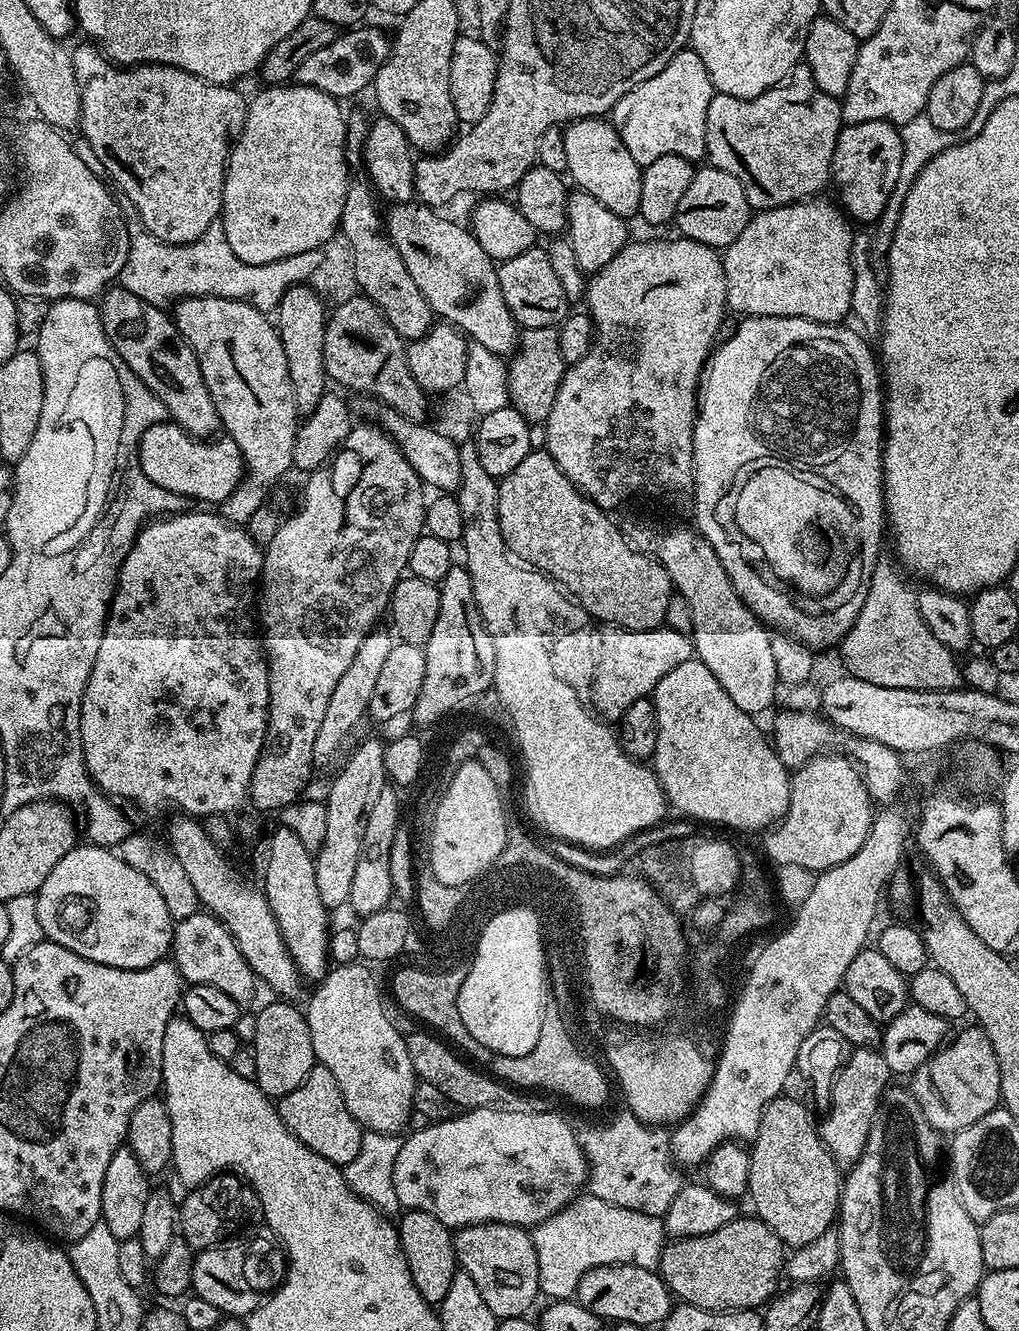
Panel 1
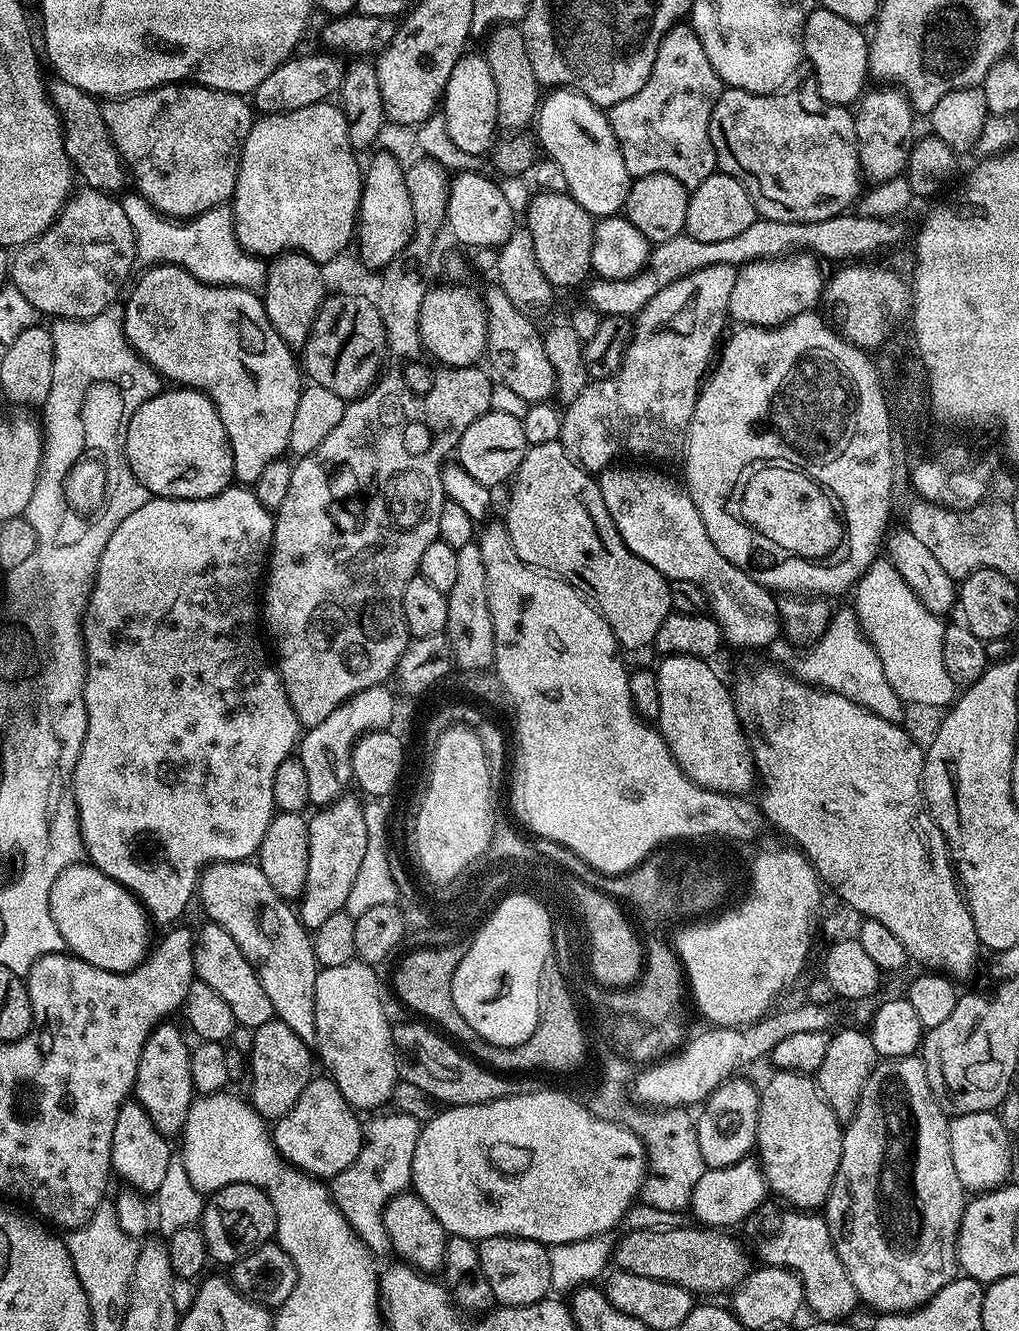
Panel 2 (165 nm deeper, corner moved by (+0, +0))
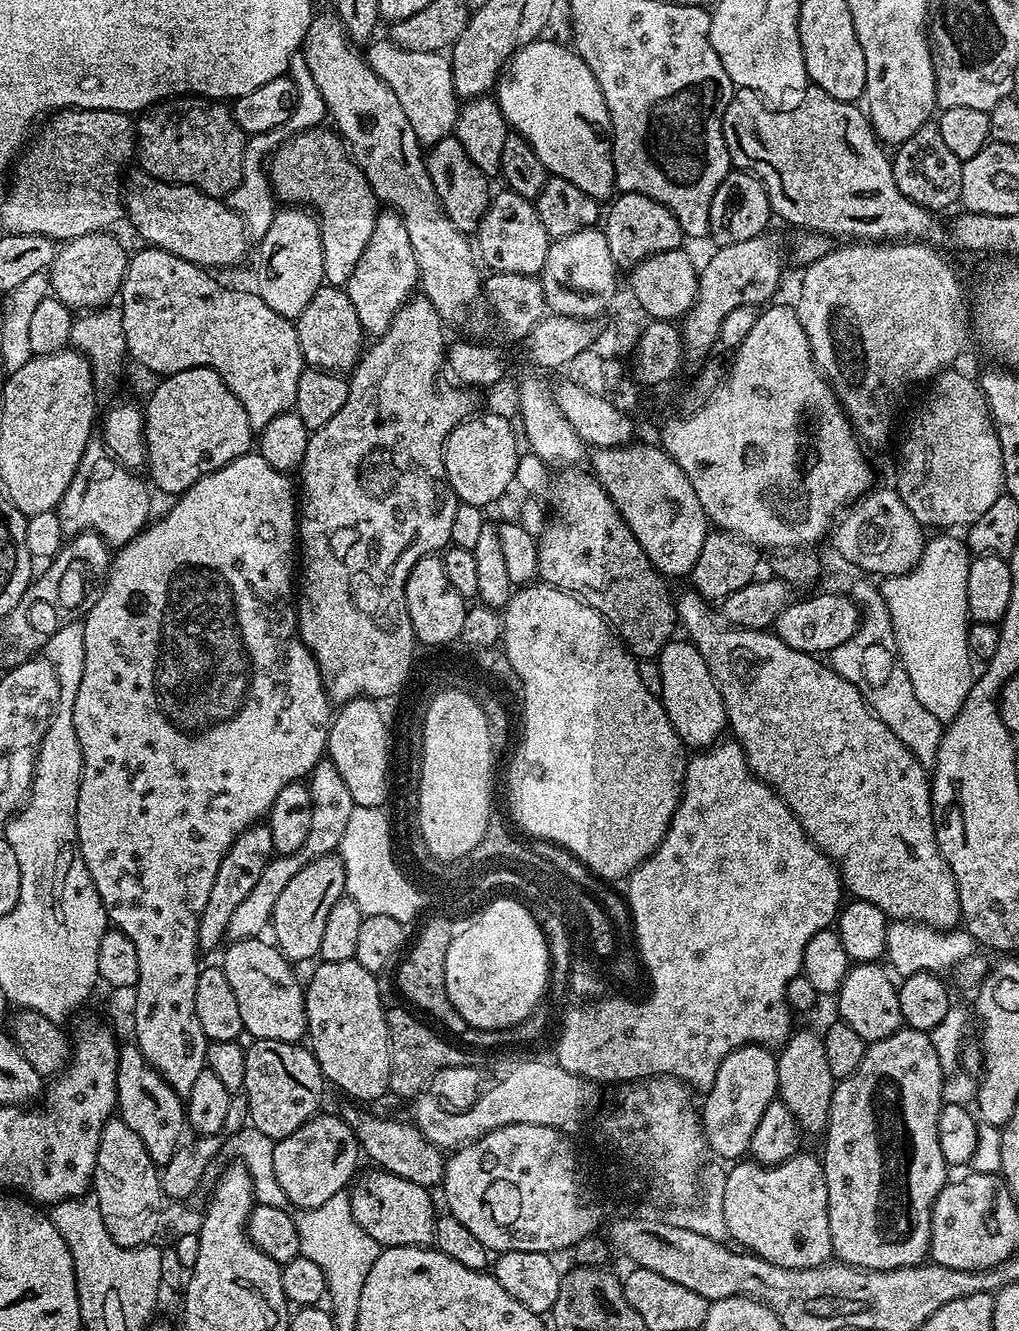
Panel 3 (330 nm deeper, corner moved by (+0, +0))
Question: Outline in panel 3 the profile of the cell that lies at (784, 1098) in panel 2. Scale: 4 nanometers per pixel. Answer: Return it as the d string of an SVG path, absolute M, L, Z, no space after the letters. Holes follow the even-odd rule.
M793 1031L776 1056L778 1066L778 1099L794 1114L805 1133L823 1133L828 1127L830 1102L838 1083L830 1074L830 1062L826 1062L826 1046L821 1033Z

